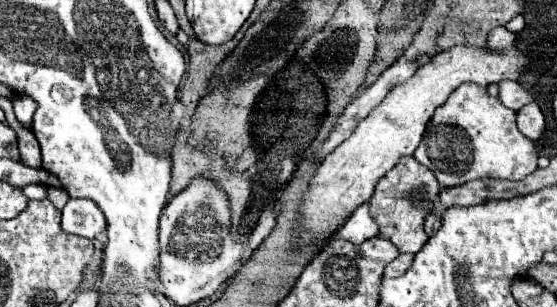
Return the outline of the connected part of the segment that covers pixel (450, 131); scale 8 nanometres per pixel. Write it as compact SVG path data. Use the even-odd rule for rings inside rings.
M462 84L448 96L448 100L442 106L436 108L434 116L430 118L430 124L426 126L422 142L414 152L414 158L436 174L440 186L460 186L460 184L476 180L476 178L522 180L524 176L528 176L536 170L538 154L534 150L532 140L526 138L518 130L514 110L506 108L498 100L498 96L490 96L486 88L476 86L476 84Z

